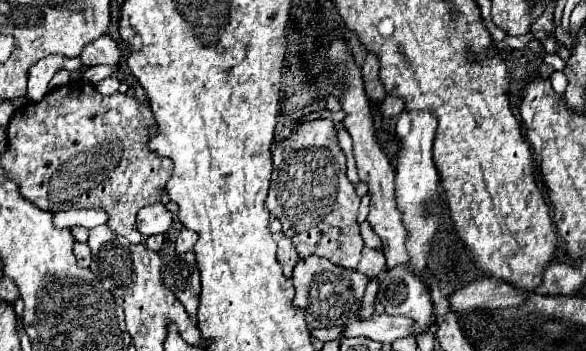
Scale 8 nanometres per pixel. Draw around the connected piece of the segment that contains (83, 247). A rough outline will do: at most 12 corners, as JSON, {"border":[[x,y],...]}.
{"border":[[75,243],[73,253],[81,267],[91,265],[87,243]]}

